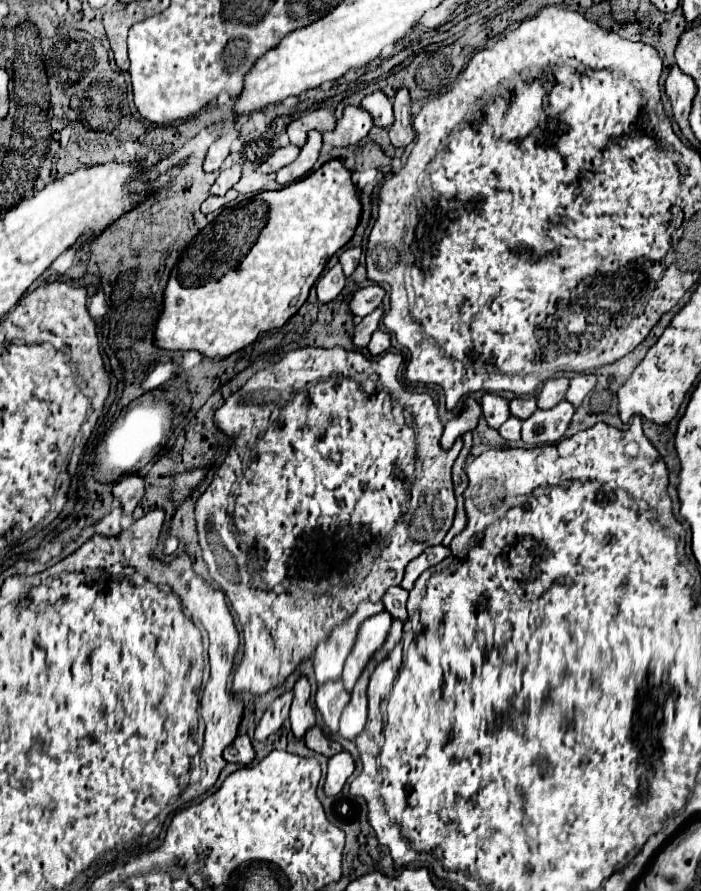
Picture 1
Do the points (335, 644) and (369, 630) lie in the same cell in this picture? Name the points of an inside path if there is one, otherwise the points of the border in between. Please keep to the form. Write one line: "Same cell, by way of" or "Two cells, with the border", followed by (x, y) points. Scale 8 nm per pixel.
Two cells, with the border (341, 680), (345, 662), (347, 661), (348, 653), (351, 653), (352, 645), (355, 643), (359, 626), (367, 618), (384, 611)

